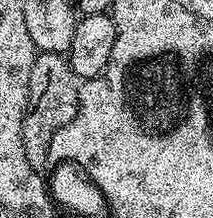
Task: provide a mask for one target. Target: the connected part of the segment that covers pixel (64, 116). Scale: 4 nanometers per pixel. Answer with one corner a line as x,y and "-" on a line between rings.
38,53
32,63
32,79
28,79
30,96
26,99
24,115
24,155
34,169
41,170
48,159
48,147
52,147
52,135
60,131
76,117
78,91
69,60
61,53

